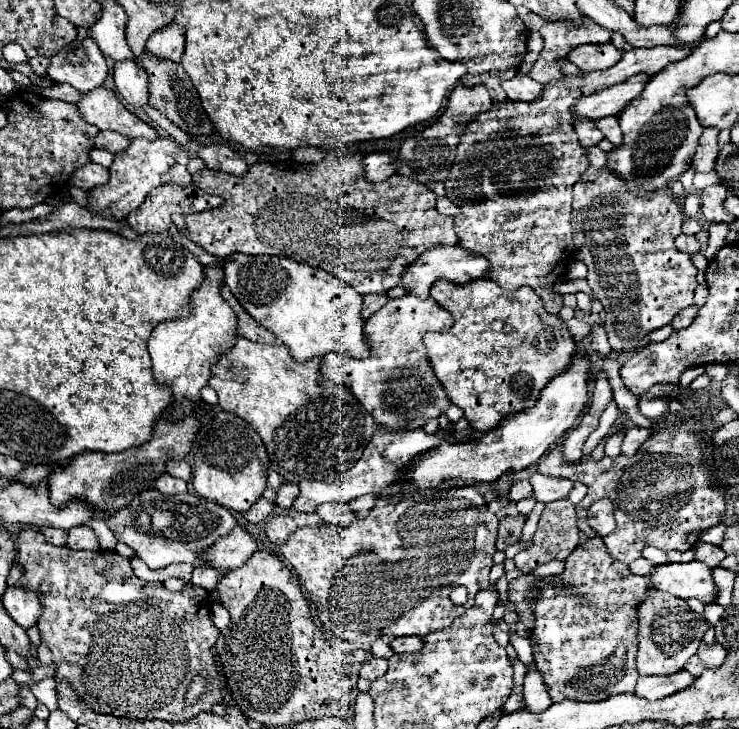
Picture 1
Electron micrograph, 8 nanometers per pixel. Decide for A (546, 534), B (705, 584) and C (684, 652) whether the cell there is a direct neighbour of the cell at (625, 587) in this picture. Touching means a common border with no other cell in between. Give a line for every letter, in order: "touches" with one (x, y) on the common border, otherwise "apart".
A: touches (571, 553)
B: touches (649, 583)
C: touches (636, 632)

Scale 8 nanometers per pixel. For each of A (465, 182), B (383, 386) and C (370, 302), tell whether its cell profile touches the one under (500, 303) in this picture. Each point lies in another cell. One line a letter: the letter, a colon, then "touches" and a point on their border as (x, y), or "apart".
A: touches (522, 287)
B: touches (426, 349)
C: apart

